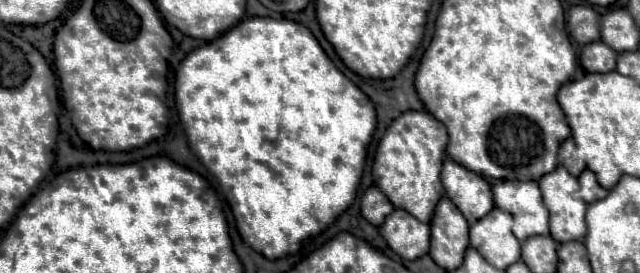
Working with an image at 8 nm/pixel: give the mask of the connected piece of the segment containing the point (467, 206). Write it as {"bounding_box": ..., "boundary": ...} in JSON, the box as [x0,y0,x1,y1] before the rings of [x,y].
{"bounding_box":[441,158,493,224],"boundary":[[[447,158],[443,162],[441,180],[447,196],[461,214],[465,214],[469,224],[477,222],[477,218],[483,218],[493,208],[491,186],[469,168]]]}

